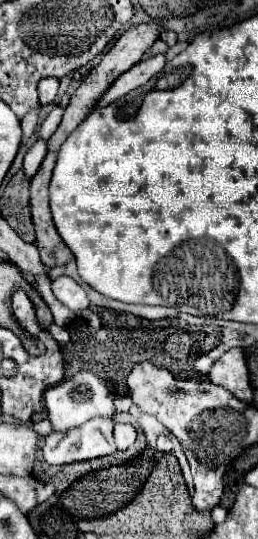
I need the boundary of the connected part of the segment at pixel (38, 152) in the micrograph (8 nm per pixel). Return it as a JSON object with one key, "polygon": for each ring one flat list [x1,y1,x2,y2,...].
{"polygon":[[37,139,37,143,27,151,27,155,23,159,23,173,25,173,25,177,31,179,37,173,37,169,41,167,41,163,45,159,45,153,47,153,47,141]]}

